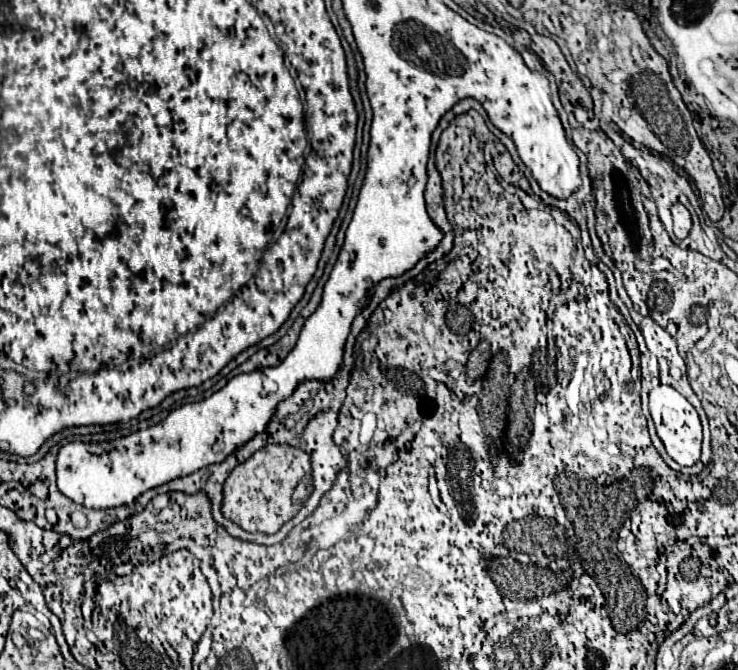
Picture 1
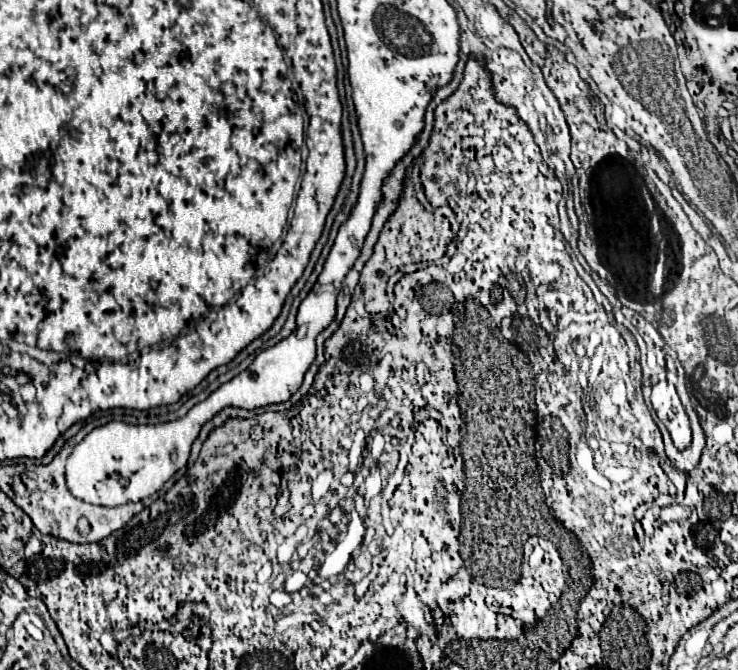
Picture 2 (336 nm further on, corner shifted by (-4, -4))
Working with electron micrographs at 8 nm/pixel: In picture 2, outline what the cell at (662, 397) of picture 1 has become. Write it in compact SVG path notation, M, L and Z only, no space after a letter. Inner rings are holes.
M660 380L652 386L652 408L662 424L668 428L674 444L682 450L682 446L690 444L690 422L684 412L684 406L676 394L676 388L666 380Z

